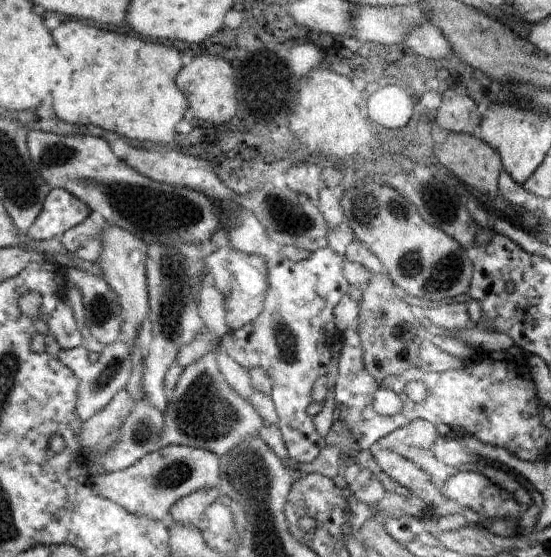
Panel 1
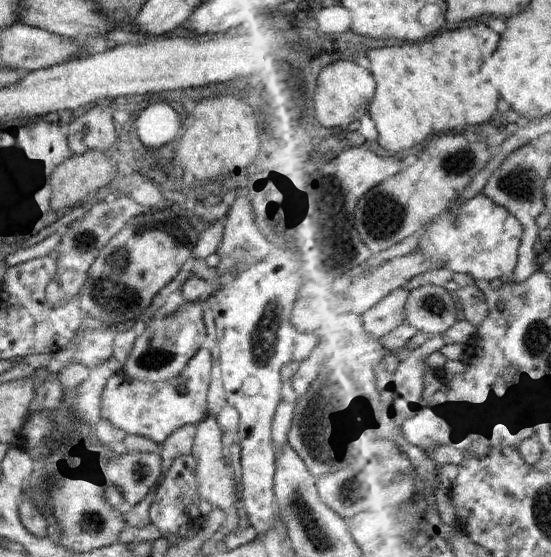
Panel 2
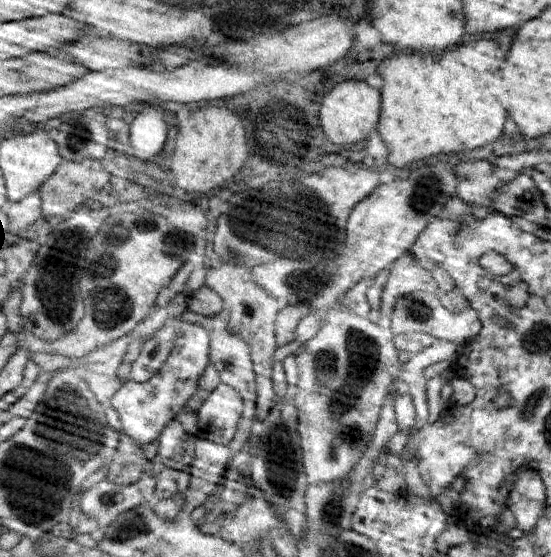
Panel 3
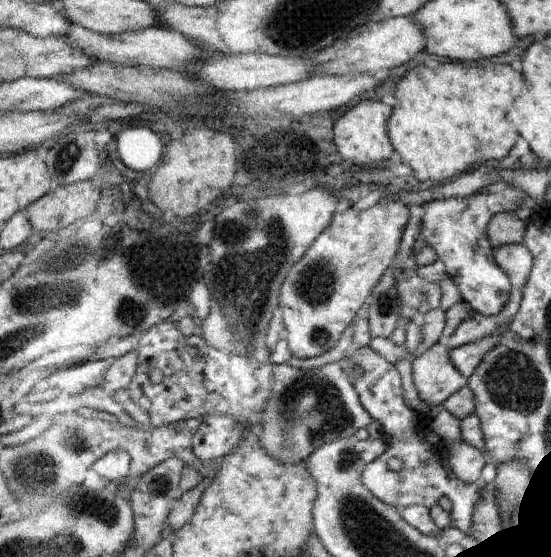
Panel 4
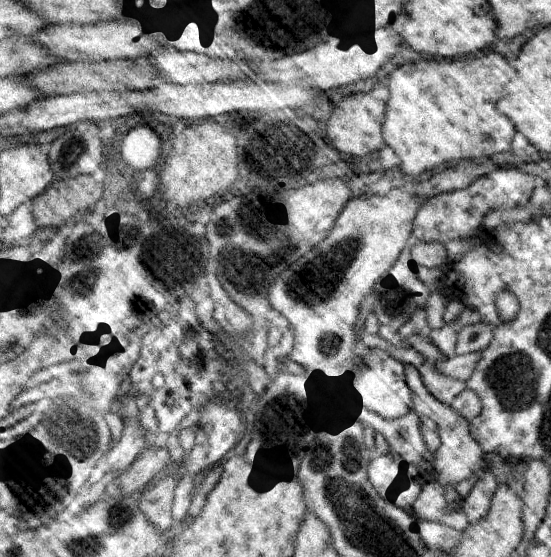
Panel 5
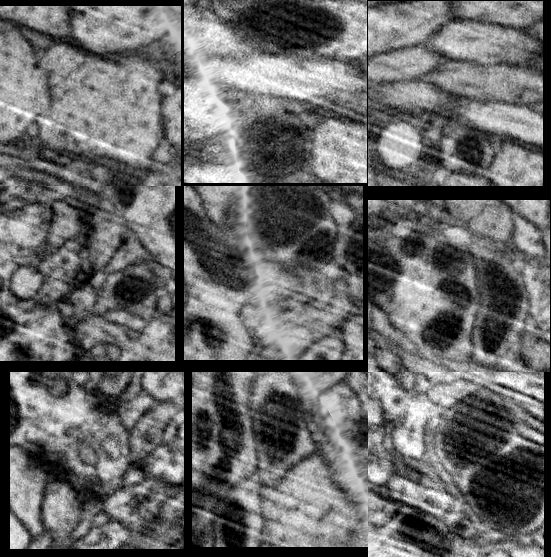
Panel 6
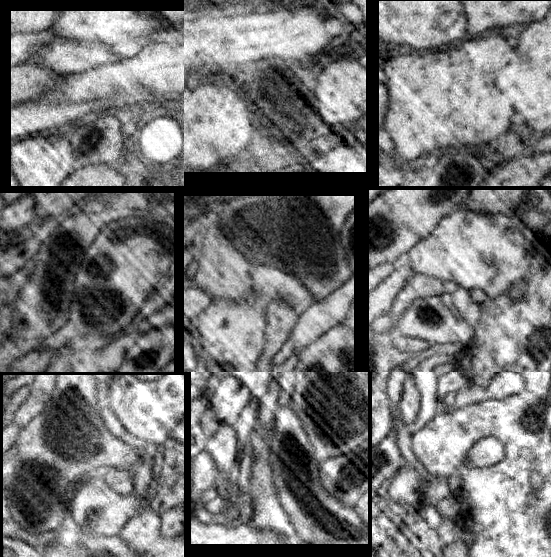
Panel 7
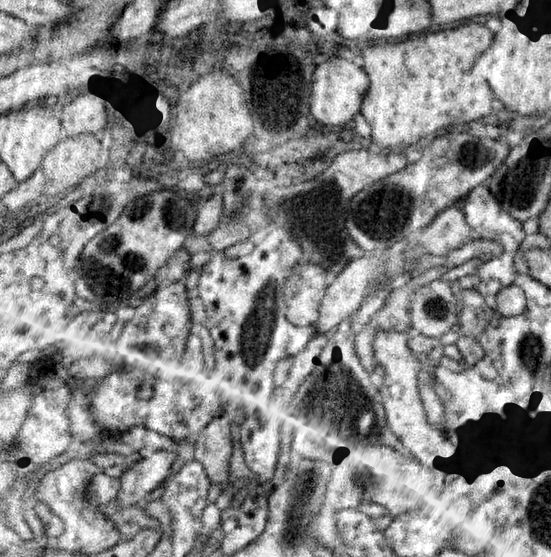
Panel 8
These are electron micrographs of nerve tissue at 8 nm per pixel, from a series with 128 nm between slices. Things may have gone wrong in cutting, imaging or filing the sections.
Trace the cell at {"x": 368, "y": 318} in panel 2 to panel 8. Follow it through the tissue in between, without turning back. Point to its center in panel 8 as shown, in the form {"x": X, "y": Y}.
{"x": 396, "y": 317}

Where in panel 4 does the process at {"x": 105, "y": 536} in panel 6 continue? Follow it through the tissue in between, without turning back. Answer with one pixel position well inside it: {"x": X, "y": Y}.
{"x": 424, "y": 479}

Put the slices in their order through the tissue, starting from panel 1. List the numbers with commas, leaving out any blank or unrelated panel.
1, 8, 2, 7, 3, 6, 5, 4

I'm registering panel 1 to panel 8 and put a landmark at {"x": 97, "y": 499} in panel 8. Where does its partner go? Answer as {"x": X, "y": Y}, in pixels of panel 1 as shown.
{"x": 459, "y": 496}

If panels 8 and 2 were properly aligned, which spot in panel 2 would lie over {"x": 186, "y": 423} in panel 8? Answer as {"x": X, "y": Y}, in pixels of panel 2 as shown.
{"x": 181, "y": 426}

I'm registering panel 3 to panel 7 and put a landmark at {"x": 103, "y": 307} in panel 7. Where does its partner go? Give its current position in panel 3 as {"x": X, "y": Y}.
{"x": 114, "y": 300}

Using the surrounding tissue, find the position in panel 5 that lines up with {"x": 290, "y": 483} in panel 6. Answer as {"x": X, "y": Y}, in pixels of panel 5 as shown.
{"x": 266, "y": 498}

